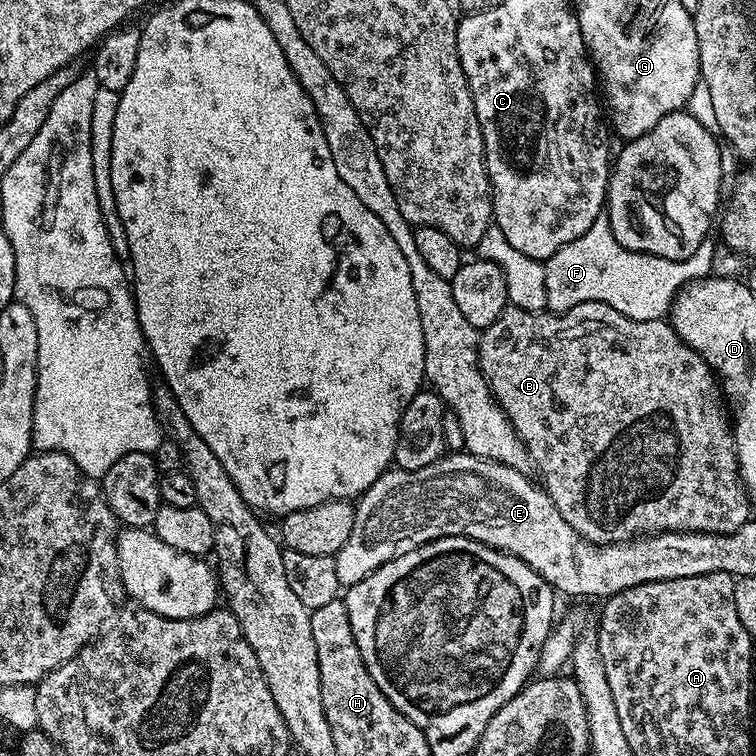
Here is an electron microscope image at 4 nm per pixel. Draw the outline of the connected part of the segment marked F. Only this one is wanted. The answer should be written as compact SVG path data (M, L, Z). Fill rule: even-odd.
M607 218L595 220L582 238L574 238L574 242L562 246L562 250L543 261L547 311L559 314L582 302L602 302L614 306L614 310L626 318L663 320L671 313L672 301L685 285L711 275L714 249L705 242L690 259L684 260L631 252L614 238Z

